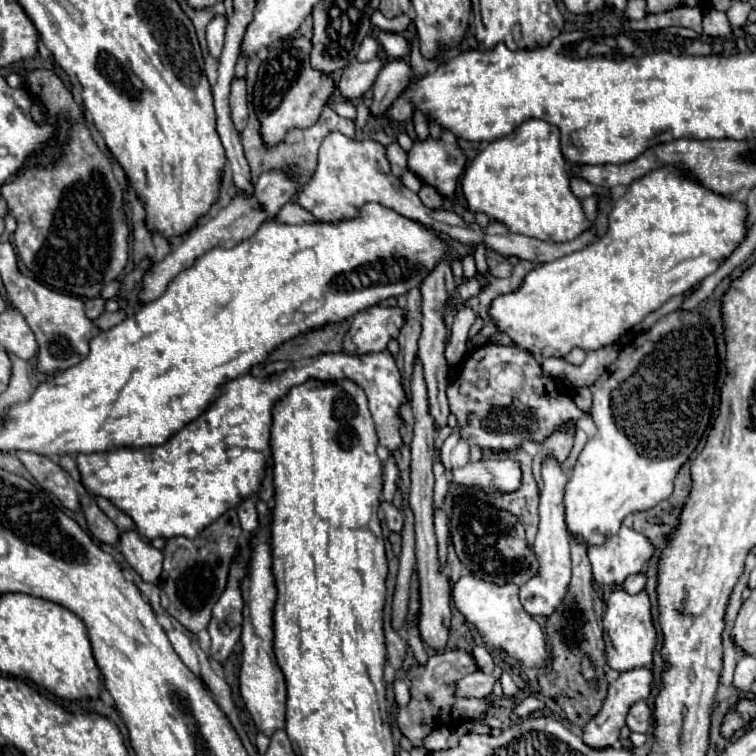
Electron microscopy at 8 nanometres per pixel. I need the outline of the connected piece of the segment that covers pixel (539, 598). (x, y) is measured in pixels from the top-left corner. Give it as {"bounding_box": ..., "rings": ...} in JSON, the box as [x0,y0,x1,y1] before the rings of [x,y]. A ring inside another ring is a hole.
{"bounding_box":[520,459,572,617],"rings":[[[544,459],[542,479],[544,479],[544,489],[540,493],[540,505],[538,505],[540,525],[538,525],[538,537],[534,541],[534,549],[538,551],[538,559],[540,559],[540,571],[534,579],[530,579],[524,587],[520,587],[520,603],[530,615],[550,617],[562,605],[562,601],[568,593],[570,573],[572,573],[572,569],[570,569],[572,567],[572,563],[570,563],[570,537],[566,531],[564,511],[562,511],[562,491],[564,491],[568,475],[562,473],[558,461]]]}

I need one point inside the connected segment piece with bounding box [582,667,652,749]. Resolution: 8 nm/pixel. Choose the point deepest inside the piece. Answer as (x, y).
(602, 732)

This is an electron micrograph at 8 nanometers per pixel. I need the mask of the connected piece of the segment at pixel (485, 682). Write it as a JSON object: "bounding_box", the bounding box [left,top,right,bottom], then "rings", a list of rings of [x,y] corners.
{"bounding_box":[454,671,500,697],"rings":[[[474,671],[454,683],[454,695],[456,697],[486,697],[488,693],[492,693],[492,685],[496,677],[500,677],[500,671],[494,671],[492,675]]]}

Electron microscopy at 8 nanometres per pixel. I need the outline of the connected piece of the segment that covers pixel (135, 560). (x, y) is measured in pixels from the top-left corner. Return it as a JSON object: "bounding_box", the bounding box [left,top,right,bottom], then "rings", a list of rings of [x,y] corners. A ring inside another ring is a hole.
{"bounding_box":[120,531,162,583],"rings":[[[128,531],[120,535],[120,547],[124,559],[132,565],[132,569],[146,581],[156,583],[162,573],[162,553],[152,545],[146,545],[136,531]]]}

